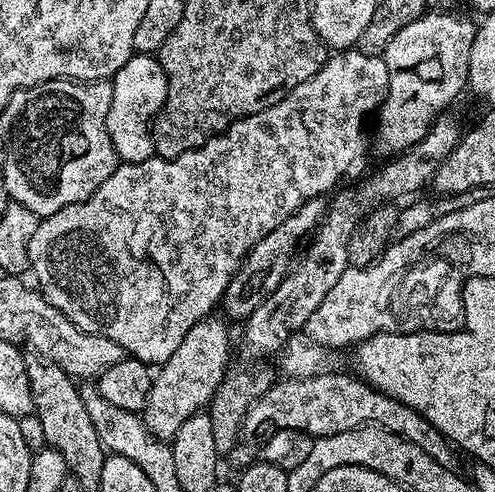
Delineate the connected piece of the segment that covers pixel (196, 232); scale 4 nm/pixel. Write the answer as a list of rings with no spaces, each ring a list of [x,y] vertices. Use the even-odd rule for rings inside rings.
[[[338,50],[327,59],[320,71],[308,78],[308,82],[300,82],[300,86],[296,86],[283,100],[251,116],[241,116],[235,124],[227,126],[219,136],[213,136],[204,146],[180,154],[175,160],[151,158],[135,164],[119,163],[113,174],[84,202],[64,206],[56,214],[39,219],[36,234],[32,234],[32,242],[28,242],[28,254],[29,271],[34,272],[38,279],[36,284],[42,296],[80,330],[112,338],[112,342],[126,349],[133,359],[143,360],[151,366],[163,365],[184,341],[188,330],[196,327],[198,321],[209,317],[214,312],[213,308],[219,307],[228,282],[232,282],[242,259],[254,249],[256,242],[260,242],[264,234],[276,230],[276,226],[280,226],[280,222],[284,222],[284,218],[288,218],[300,206],[310,200],[325,197],[335,187],[333,184],[361,158],[366,140],[368,144],[366,119],[369,116],[371,119],[372,114],[382,107],[382,99],[386,97],[387,90],[388,66],[382,56],[369,56],[357,50]]]

